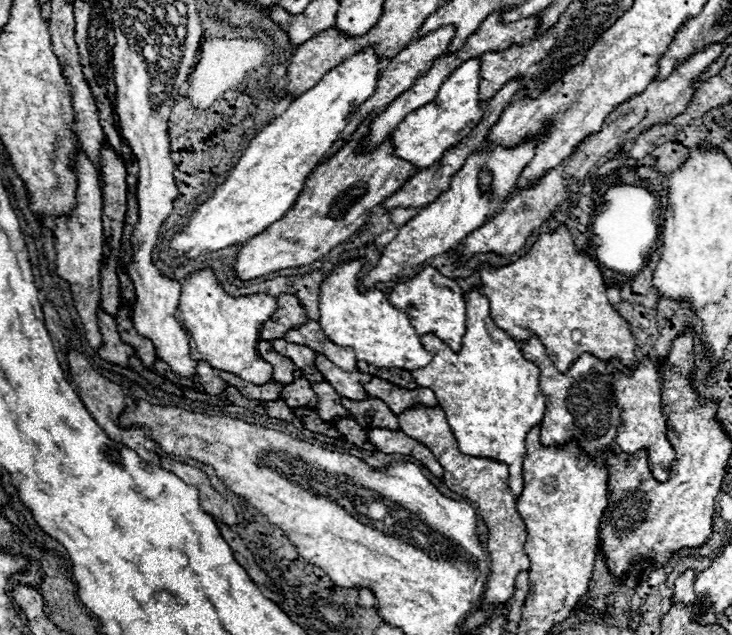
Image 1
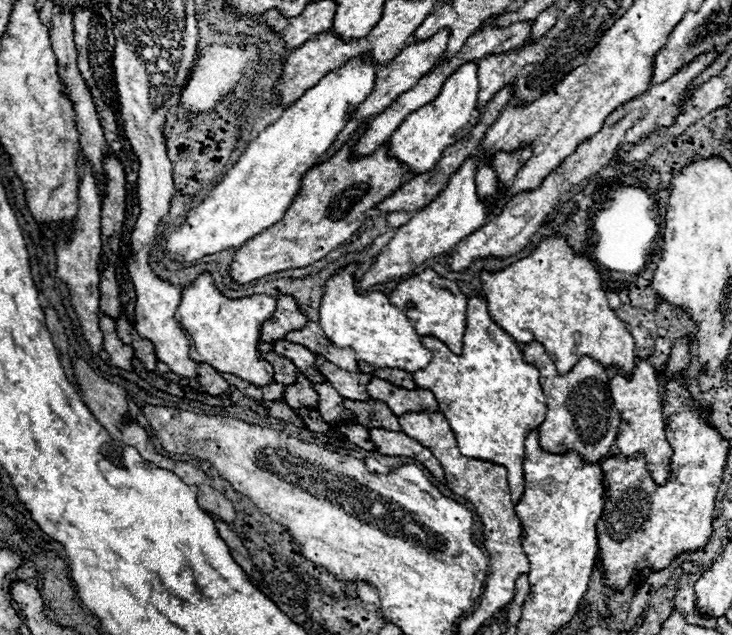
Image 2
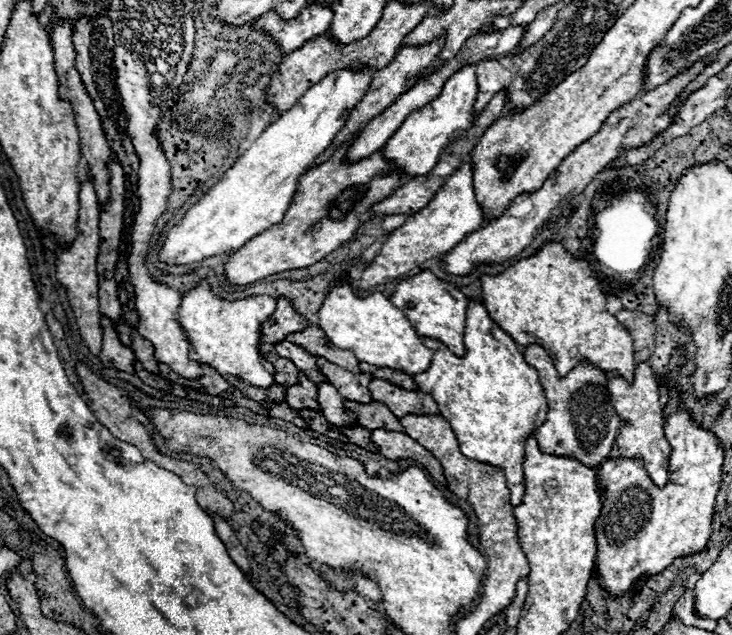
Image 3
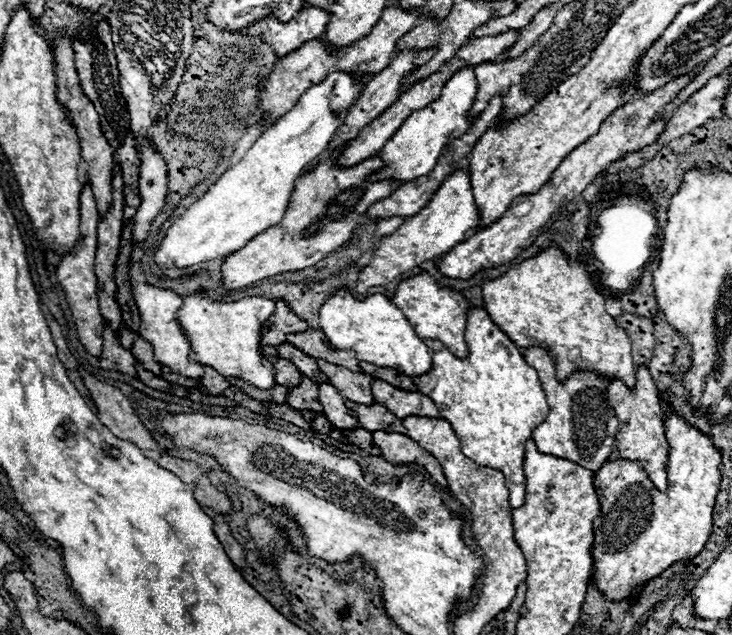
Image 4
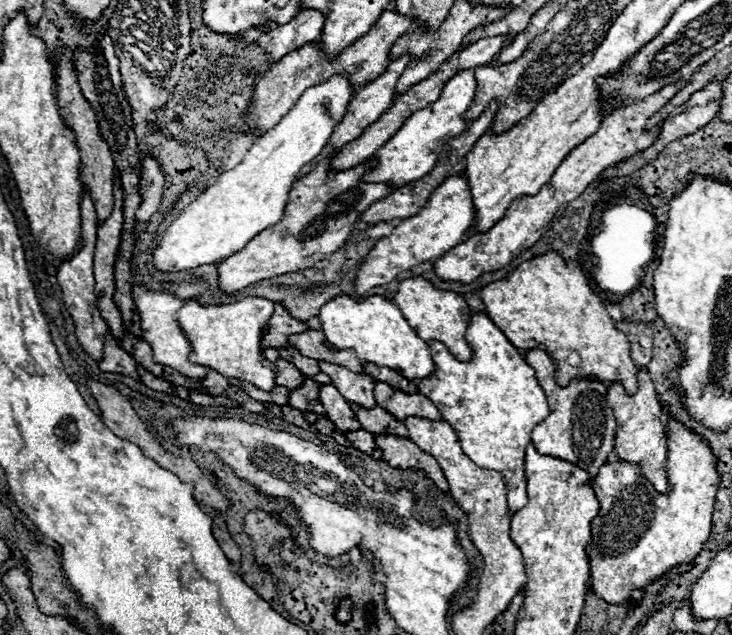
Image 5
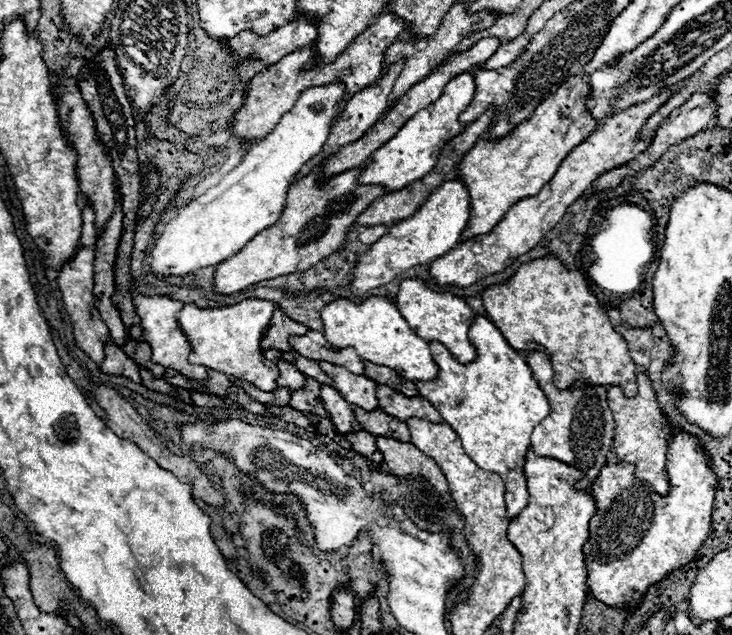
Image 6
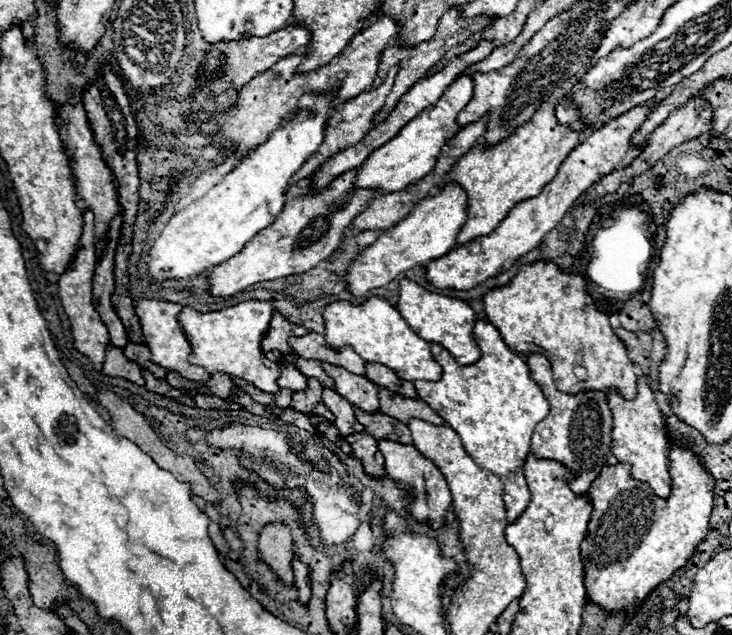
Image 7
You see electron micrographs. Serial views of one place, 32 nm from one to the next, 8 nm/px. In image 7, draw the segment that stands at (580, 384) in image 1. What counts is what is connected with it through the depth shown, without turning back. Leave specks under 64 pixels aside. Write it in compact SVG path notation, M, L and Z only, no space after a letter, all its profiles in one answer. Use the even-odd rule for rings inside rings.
M530 354L526 358L530 366L530 374L534 382L542 388L544 396L550 402L550 414L536 426L532 434L532 452L538 458L558 460L564 466L576 470L580 476L570 482L576 494L588 492L590 484L596 480L600 470L606 466L604 456L610 450L610 436L612 436L612 412L606 402L606 390L598 392L578 392L578 394L564 394L558 392L552 380L552 368L548 358L542 354Z

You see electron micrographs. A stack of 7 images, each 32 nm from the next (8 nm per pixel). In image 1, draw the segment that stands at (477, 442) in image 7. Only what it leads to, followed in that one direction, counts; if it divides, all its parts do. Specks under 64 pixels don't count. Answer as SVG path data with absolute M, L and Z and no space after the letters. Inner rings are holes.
M478 288L466 292L464 302L468 320L462 350L452 352L450 346L434 334L420 336L422 346L432 354L432 362L412 370L412 378L418 386L434 390L438 406L444 410L462 454L492 458L510 468L510 490L518 498L524 488L524 442L528 432L542 422L546 412L546 398L538 386L540 370L522 356L516 340L492 322L488 298L480 294Z

